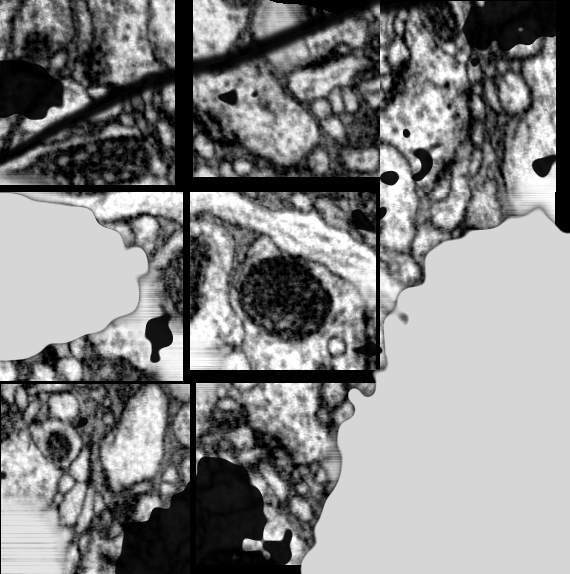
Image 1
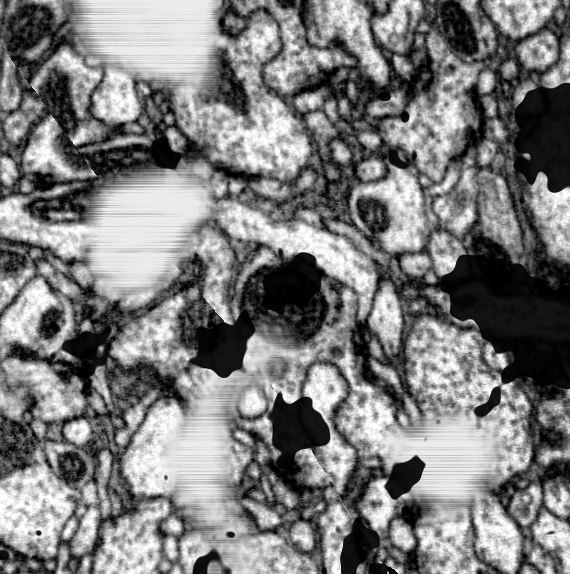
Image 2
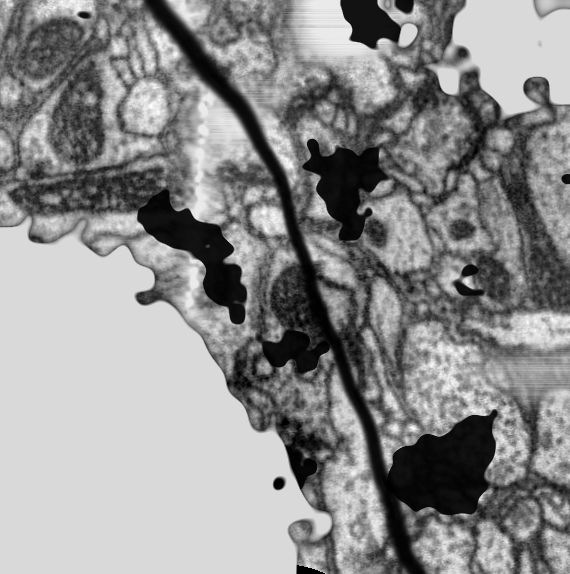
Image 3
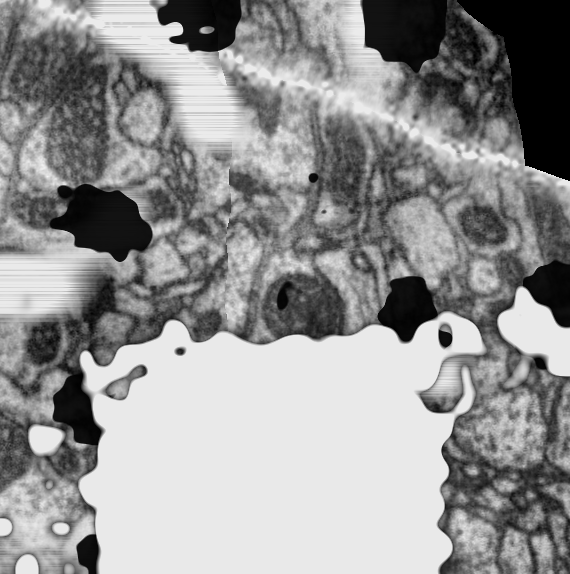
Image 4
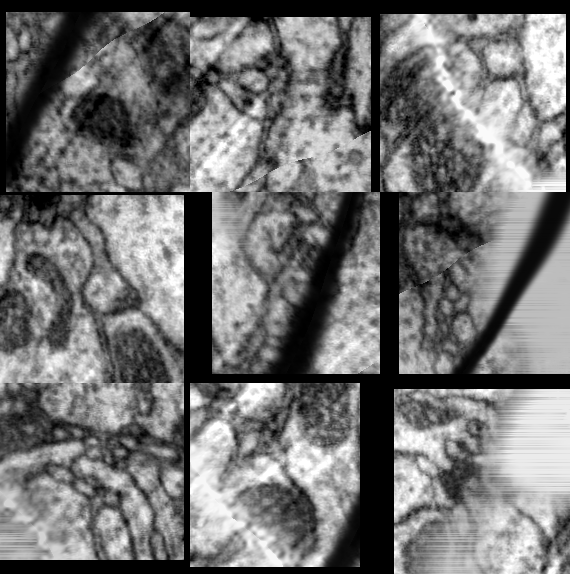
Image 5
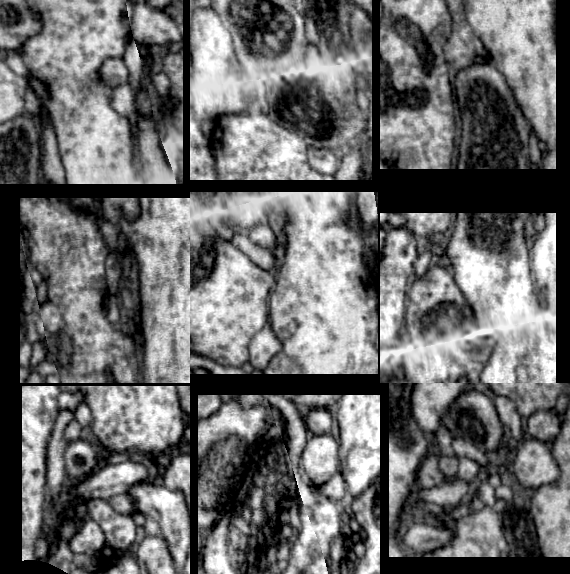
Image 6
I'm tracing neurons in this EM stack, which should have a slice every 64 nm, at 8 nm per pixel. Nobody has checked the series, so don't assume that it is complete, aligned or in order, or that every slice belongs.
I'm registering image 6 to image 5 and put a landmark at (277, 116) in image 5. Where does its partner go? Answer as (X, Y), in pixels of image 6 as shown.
(288, 271)

